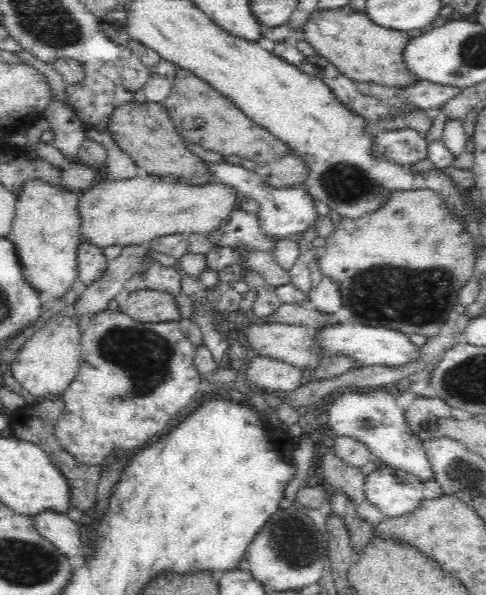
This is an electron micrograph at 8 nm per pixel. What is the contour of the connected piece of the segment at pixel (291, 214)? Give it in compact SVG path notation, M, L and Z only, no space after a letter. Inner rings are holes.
M209 162L209 171L213 173L213 183L229 185L237 189L241 198L252 198L259 205L259 227L263 235L277 238L289 238L304 234L309 227L315 227L315 222L320 216L315 209L314 198L308 193L304 186L275 188L267 185L254 171L244 168L242 165L234 165L225 162Z

